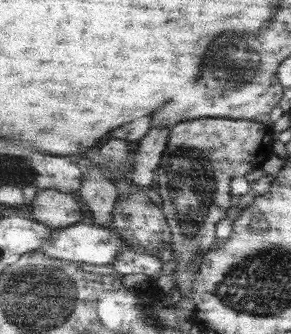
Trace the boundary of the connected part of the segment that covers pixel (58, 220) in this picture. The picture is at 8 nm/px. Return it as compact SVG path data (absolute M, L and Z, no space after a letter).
M58 189L39 190L31 203L33 219L53 229L66 229L82 221L84 207L71 193Z

